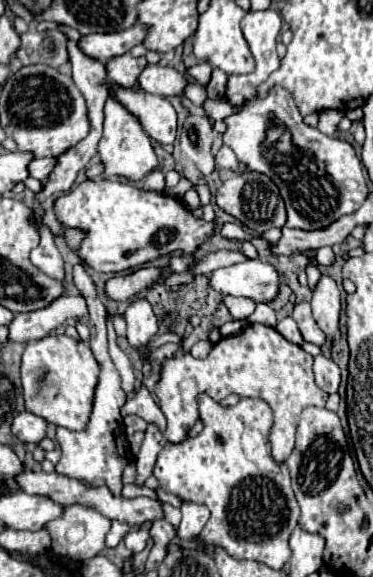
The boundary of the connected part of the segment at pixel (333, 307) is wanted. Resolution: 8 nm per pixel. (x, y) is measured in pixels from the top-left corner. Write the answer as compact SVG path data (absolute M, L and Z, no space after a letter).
M321 274L315 290L313 290L313 298L311 298L311 310L313 310L313 318L319 324L319 328L331 338L337 340L339 338L339 312L341 312L341 296L339 296L339 288L335 284L335 280L329 274Z

